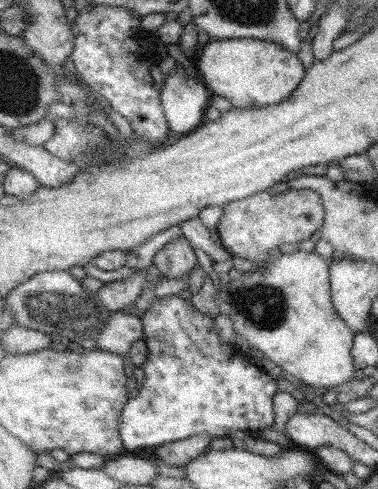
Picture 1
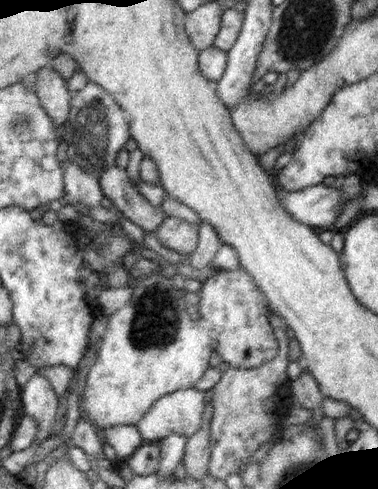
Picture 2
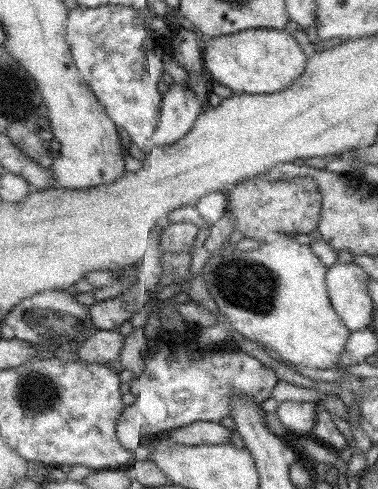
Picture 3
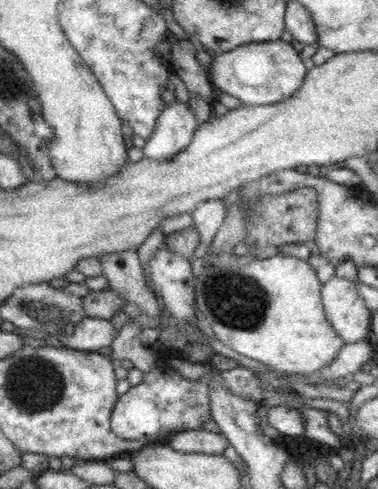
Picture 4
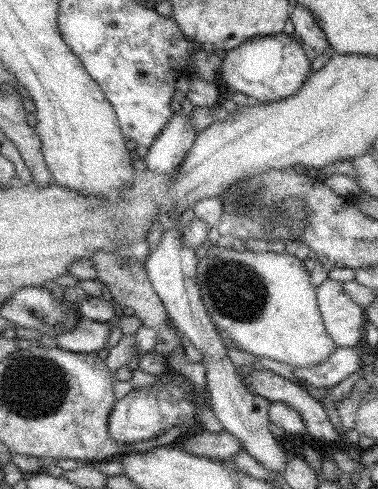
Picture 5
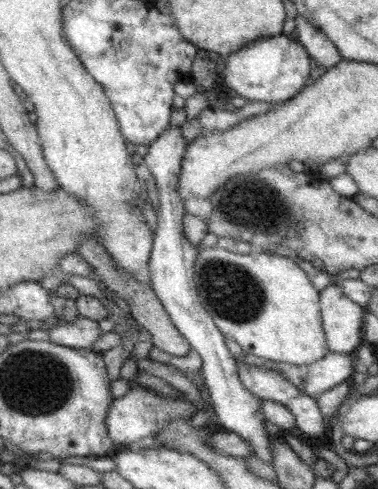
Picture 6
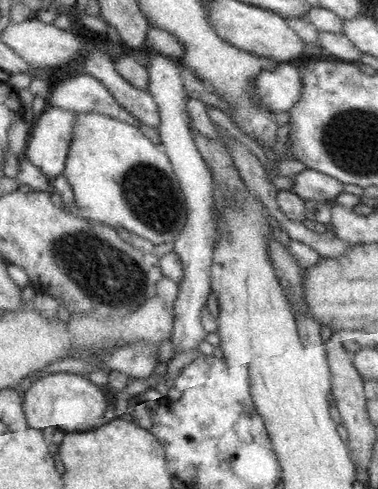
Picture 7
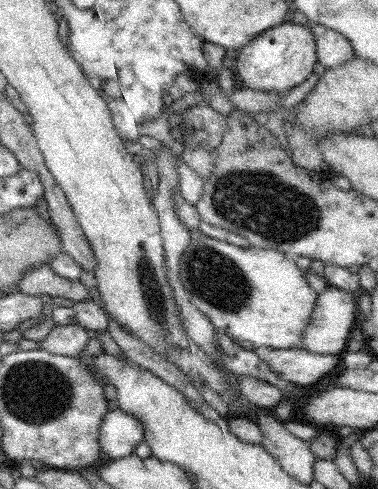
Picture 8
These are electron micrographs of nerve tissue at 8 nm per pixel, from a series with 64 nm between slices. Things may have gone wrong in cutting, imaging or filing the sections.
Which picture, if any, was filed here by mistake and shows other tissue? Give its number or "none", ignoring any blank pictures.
none

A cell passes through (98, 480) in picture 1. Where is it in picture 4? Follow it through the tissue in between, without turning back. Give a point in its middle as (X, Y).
(67, 487)

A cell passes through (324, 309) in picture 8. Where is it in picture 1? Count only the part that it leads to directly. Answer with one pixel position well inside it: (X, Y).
(354, 283)

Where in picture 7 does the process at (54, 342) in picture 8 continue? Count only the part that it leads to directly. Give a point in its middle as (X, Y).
(309, 184)

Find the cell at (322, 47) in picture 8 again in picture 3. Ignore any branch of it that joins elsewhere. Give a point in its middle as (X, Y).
(301, 7)

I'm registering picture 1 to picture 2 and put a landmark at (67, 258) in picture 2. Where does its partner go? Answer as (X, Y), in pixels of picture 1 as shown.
(177, 367)

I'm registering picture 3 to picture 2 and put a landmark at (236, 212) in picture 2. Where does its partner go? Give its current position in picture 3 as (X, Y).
(174, 182)

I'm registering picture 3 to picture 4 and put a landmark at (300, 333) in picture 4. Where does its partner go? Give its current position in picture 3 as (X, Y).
(304, 320)

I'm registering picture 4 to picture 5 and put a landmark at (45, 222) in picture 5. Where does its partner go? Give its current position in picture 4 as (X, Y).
(45, 221)

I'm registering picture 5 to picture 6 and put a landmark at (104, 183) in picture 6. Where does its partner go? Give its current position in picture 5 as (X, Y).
(103, 186)

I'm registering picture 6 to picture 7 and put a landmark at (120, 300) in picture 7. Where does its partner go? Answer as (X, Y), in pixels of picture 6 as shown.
(238, 182)

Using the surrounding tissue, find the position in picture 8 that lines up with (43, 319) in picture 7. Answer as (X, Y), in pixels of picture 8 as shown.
(309, 141)

